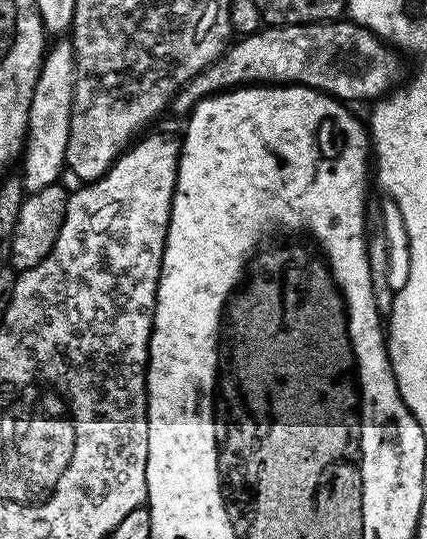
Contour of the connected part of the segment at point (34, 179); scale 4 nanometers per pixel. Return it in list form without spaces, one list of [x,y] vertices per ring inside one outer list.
[[[55,40],[50,43],[43,59],[43,66],[37,76],[37,84],[33,88],[33,100],[29,104],[29,120],[27,121],[27,137],[21,163],[23,162],[24,191],[30,192],[49,188],[60,181],[59,173],[64,173],[65,144],[69,144],[69,120],[73,104],[73,84],[75,83],[75,53],[70,41]]]

